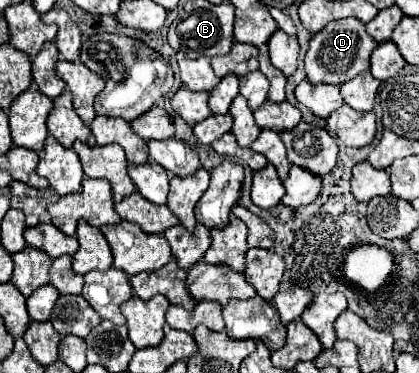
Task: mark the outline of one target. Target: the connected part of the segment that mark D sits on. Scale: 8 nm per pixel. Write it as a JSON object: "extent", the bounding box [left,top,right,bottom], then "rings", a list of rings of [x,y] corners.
{"extent":[304,17,378,85],"rings":[[[346,17],[340,21],[328,23],[320,33],[316,33],[310,39],[310,47],[304,57],[308,81],[342,85],[344,81],[356,77],[358,73],[362,73],[370,67],[370,53],[376,49],[376,45],[378,43],[366,33],[366,27],[354,17]]]}

